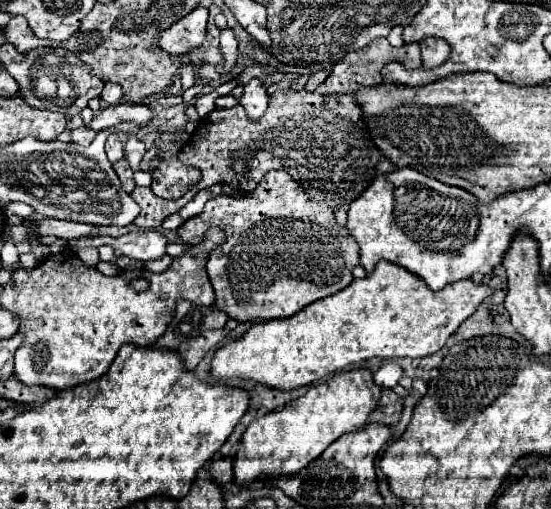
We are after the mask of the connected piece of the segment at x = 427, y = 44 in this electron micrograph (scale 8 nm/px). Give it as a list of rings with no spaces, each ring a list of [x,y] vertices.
[[[424,38],[420,42],[422,50],[422,68],[436,68],[448,60],[448,54],[452,52],[450,44],[440,38]]]

